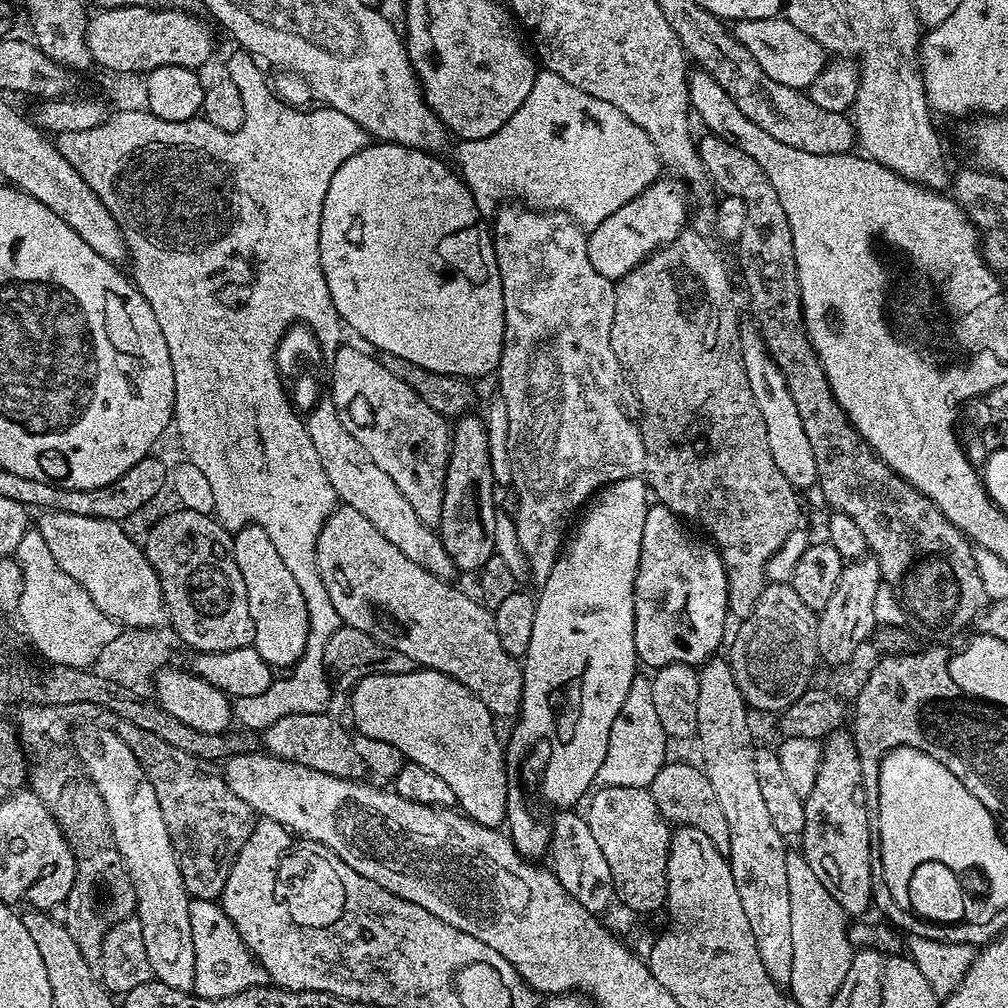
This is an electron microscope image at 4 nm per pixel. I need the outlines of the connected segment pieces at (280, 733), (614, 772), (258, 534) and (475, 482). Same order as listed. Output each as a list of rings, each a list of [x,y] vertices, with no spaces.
[[[329,713],[287,715],[274,722],[272,727],[265,729],[262,742],[265,749],[283,760],[294,761],[320,773],[330,774],[344,779],[363,779],[364,763],[354,748],[354,738]]]
[[[637,674],[630,682],[630,692],[626,694],[626,702],[622,702],[622,710],[618,710],[618,718],[614,718],[614,726],[610,726],[610,742],[606,746],[606,758],[602,766],[598,766],[596,784],[601,788],[610,786],[634,786],[648,788],[654,782],[654,774],[666,763],[664,756],[668,752],[670,737],[662,730],[662,722],[658,722],[658,713],[654,711],[654,690],[651,679],[644,674]]]
[[[254,522],[245,523],[241,528],[244,529],[233,535],[232,545],[234,562],[238,562],[238,570],[242,570],[242,578],[246,582],[250,618],[254,618],[254,646],[265,665],[273,669],[291,669],[308,649],[306,598],[302,598],[302,590],[298,590],[298,582],[294,582],[294,574],[286,562],[282,562],[278,550],[274,550],[274,542],[270,542],[266,530]]]
[[[466,414],[453,427],[444,479],[442,518],[438,525],[447,553],[462,572],[479,571],[495,553],[492,518],[498,511],[498,502],[493,467],[490,466],[489,434],[483,419],[475,416]]]

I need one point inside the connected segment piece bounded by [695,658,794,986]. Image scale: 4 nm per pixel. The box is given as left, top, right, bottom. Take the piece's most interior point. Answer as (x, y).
(757, 857)

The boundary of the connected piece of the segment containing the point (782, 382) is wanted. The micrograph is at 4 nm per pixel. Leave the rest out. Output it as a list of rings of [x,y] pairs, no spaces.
[[[748,322],[741,327],[740,349],[750,382],[750,392],[766,426],[766,442],[770,442],[770,454],[774,463],[778,465],[778,470],[782,470],[786,482],[790,482],[793,488],[803,490],[811,484],[813,487],[818,480],[818,462],[814,458],[814,449],[810,446],[810,438],[806,438],[802,418],[798,418],[798,406],[794,406],[794,398],[786,386],[786,378],[782,378],[782,370],[778,370],[772,360],[755,323]]]

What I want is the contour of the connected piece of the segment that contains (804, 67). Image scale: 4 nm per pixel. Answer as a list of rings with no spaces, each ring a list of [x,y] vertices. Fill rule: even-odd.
[[[772,16],[768,20],[737,20],[734,24],[734,35],[738,42],[742,42],[742,46],[746,46],[746,50],[750,50],[754,62],[758,62],[758,66],[762,66],[762,70],[770,74],[774,82],[782,82],[782,86],[806,90],[825,68],[824,47],[814,42],[814,38],[802,34],[798,26],[780,16]]]

